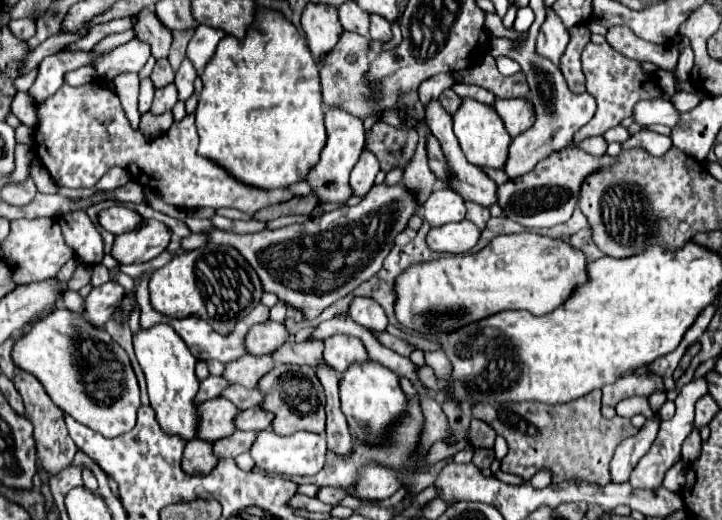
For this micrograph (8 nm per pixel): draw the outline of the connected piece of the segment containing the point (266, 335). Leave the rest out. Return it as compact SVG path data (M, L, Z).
M266 320L266 322L250 328L250 332L244 338L244 346L246 346L248 354L262 356L262 354L270 354L286 338L288 338L288 332L280 322Z

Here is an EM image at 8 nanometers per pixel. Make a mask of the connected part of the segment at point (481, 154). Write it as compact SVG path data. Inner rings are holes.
M462 98L458 110L454 112L454 134L460 142L460 148L466 156L466 160L474 166L490 166L490 168L502 168L502 164L506 162L506 152L508 152L508 144L510 144L510 136L504 128L502 118L498 116L494 106L482 104L474 98Z

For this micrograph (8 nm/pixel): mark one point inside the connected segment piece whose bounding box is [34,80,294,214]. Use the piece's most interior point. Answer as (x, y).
(81, 133)

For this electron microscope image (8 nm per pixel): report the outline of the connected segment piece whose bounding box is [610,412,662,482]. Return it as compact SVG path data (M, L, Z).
M654 412L652 418L648 418L644 422L644 426L640 428L638 434L630 436L628 440L624 440L616 452L614 458L610 462L610 474L612 474L612 482L626 482L634 464L638 464L638 460L648 452L650 444L656 440L658 428L660 428L660 414Z

